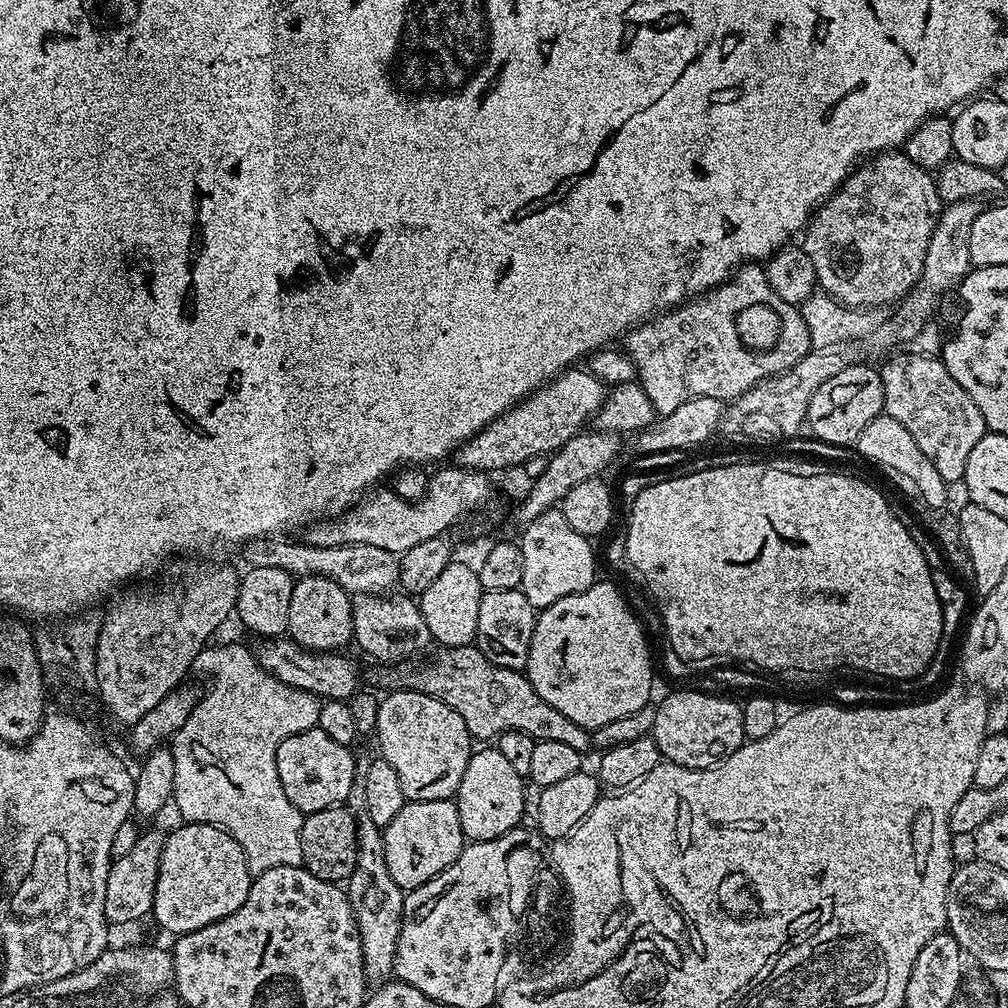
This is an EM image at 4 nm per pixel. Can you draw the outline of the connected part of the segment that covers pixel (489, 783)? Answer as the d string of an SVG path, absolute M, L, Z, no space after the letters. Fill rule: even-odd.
M484 746L481 750L473 751L470 762L466 762L466 774L462 774L462 782L458 786L454 797L454 803L458 810L458 822L462 822L462 830L464 831L465 837L469 841L475 842L478 840L493 840L498 838L502 834L506 834L511 828L517 827L521 823L520 815L524 812L524 784L526 785L525 777L518 774L518 770L514 770L514 766L510 766L510 762L506 762L506 757L500 753L499 747L496 746Z

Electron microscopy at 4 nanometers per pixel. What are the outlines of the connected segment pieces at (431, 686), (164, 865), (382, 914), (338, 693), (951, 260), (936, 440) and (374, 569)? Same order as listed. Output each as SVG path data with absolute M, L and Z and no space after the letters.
M472 644L457 648L440 648L438 654L440 656L434 657L429 664L420 664L417 668L408 668L412 666L381 667L380 673L376 676L377 686L375 685L375 687L377 689L384 688L383 690L421 692L446 702L446 706L450 706L450 710L454 710L458 714L458 718L462 718L462 722L466 722L466 730L476 742L492 742L506 732L521 732L530 734L536 741L567 742L573 750L578 750L582 754L589 751L589 729L570 722L570 718L566 718L566 714L554 710L554 706L550 706L550 702L543 700L534 690L534 686L524 672L506 670L506 666L494 666L494 662L490 662L490 658L486 658L486 654L482 654Z
M181 823L180 828L170 831L164 838L162 850L162 862L158 866L158 886L154 890L154 902L152 903L151 915L171 934L193 932L202 930L202 926L210 926L210 922L218 922L242 902L246 902L246 894L250 890L254 879L248 871L246 854L242 854L242 846L230 838L230 834L222 828L215 828L209 824L186 824Z
M354 779L344 806L354 818L356 826L355 868L346 882L348 901L354 910L362 942L364 977L369 983L380 984L387 981L395 971L405 893L394 882L386 867L383 829L374 825L366 811L366 780Z
M264 638L259 641L260 649L254 655L260 665L274 678L278 678L291 688L300 688L311 696L324 700L343 700L347 702L357 692L356 664L347 660L344 654L336 652L311 652L291 638Z
M963 200L957 204L949 204L940 213L934 226L934 234L930 238L930 246L926 246L926 262L924 272L916 287L895 305L896 314L889 318L882 332L877 333L873 342L876 347L890 348L893 344L900 344L903 340L912 340L924 328L924 323L932 316L932 311L940 304L940 299L953 290L959 289L964 276L970 270L968 258L968 235L974 218L982 208L975 200Z
M900 352L897 356L890 357L884 365L879 365L878 371L884 395L883 415L896 419L914 437L914 442L918 442L922 454L926 454L926 458L934 462L938 474L942 474L948 485L959 485L964 479L970 450L974 450L974 446L978 446L978 442L986 435L984 419L978 406L970 402L970 394L966 394L966 390L962 390L962 386L954 382L950 370L946 370L943 359L936 357L935 360L934 357L923 356L920 352Z
M284 538L248 539L238 553L247 567L284 569L293 577L324 576L338 582L351 595L383 595L391 591L400 578L400 563L393 552L376 546L348 544L346 547L314 547L307 542L286 542Z

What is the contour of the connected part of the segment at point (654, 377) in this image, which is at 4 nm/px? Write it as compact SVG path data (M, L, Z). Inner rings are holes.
M749 262L717 289L734 292L730 298L724 298L724 294L718 298L710 288L702 294L702 302L689 298L627 333L626 354L636 367L636 380L658 414L678 410L682 402L699 396L735 401L767 377L790 370L813 349L804 315L797 305L782 302L770 290L763 267ZM738 308L744 308L742 318L740 324L732 326L730 314Z

